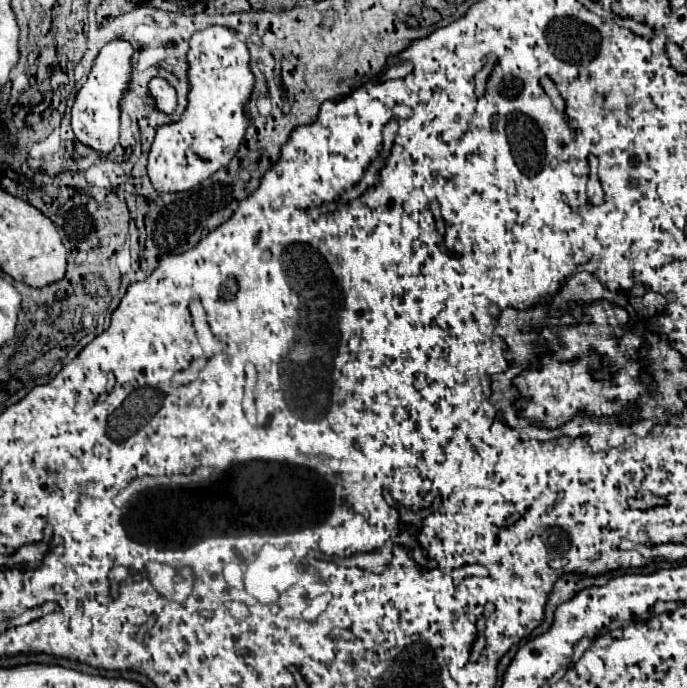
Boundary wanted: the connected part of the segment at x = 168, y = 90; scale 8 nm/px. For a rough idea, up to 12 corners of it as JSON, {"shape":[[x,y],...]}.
{"shape":[[152,78],[156,110],[172,114],[178,104],[176,90],[166,78]]}

